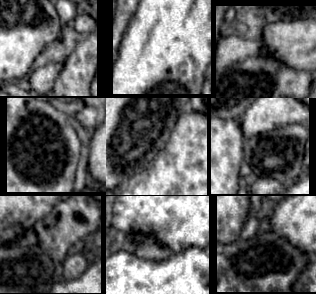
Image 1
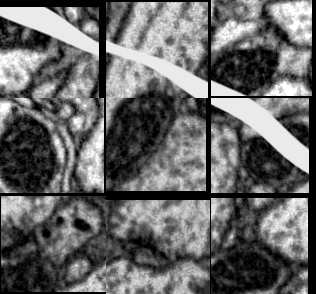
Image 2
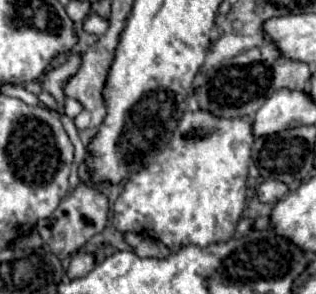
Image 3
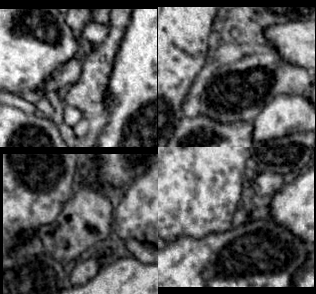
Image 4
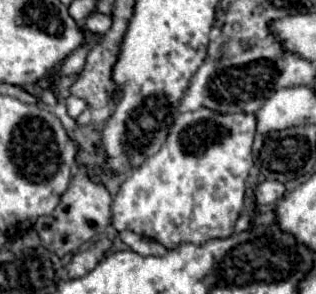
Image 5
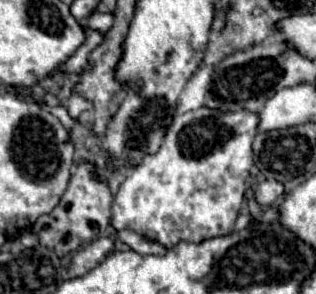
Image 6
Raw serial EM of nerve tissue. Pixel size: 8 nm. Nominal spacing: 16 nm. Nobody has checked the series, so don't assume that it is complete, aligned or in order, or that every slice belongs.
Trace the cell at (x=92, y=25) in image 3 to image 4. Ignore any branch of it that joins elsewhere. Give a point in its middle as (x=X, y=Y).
(x=95, y=33)

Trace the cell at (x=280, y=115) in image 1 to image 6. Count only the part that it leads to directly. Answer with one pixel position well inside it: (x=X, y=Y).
(x=290, y=108)

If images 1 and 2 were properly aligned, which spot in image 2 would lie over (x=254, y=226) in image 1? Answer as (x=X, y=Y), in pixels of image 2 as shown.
(x=235, y=238)

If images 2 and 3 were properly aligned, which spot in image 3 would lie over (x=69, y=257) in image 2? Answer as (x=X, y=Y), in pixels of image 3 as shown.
(x=72, y=253)

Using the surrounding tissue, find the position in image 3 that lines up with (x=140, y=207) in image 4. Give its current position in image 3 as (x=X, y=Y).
(x=137, y=200)

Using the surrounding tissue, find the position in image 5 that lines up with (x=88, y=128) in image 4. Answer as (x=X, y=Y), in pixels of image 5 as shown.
(x=90, y=120)

